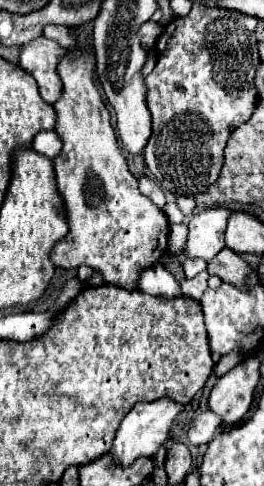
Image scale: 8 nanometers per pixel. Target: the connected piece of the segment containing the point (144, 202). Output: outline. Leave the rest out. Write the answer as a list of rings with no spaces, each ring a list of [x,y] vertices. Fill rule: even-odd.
[[[81,44],[69,50],[69,58],[59,64],[65,88],[53,108],[57,112],[55,132],[63,140],[63,150],[53,164],[57,190],[67,210],[69,234],[53,246],[51,262],[57,268],[93,266],[103,274],[107,284],[133,290],[137,288],[139,272],[165,256],[169,224],[165,214],[141,194],[137,178],[127,170],[109,110],[91,80],[91,72],[93,58],[89,52],[83,52]]]

